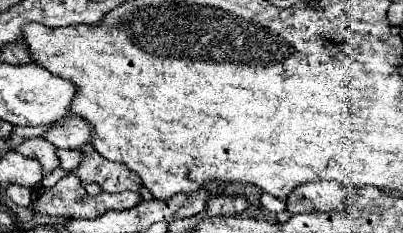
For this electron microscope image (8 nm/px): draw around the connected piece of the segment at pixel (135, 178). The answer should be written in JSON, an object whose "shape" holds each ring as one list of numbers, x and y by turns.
{"shape":[[86,144,86,148,82,152,84,152,84,160,74,170,74,174,80,176,84,186,90,182,96,182,106,192,140,190,140,186,142,186,140,176,134,170,130,170,126,164,118,164,118,162,110,162,110,160,102,158,94,150,92,144]]}

